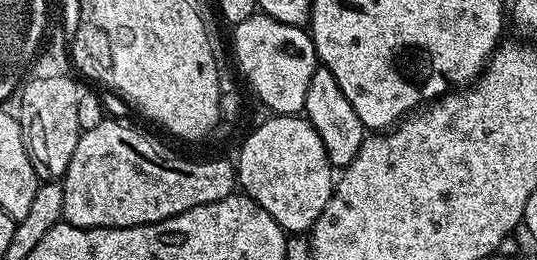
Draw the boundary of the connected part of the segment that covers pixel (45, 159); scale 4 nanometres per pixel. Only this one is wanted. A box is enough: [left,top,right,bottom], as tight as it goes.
[21,75,84,183]

